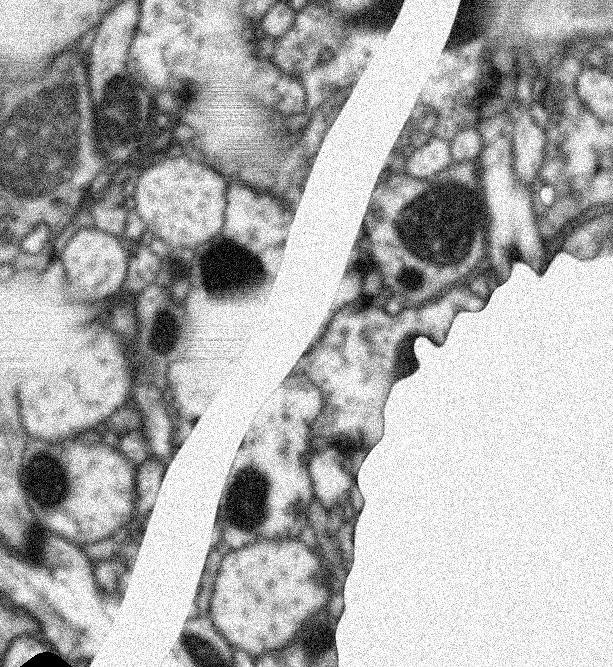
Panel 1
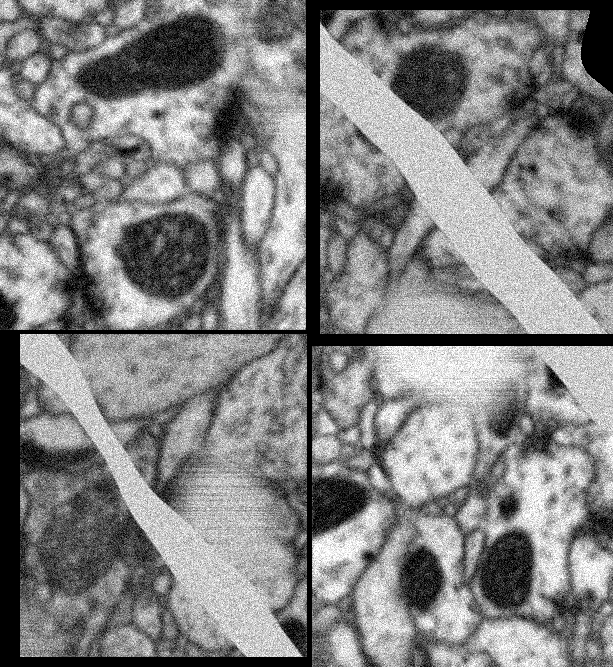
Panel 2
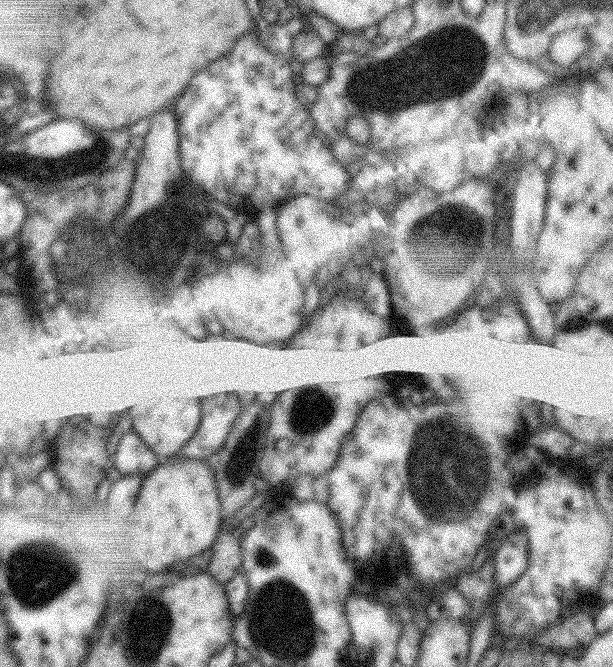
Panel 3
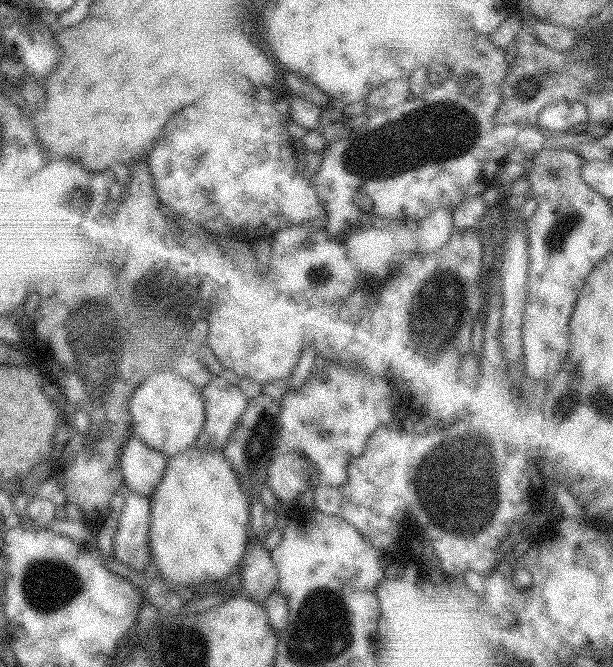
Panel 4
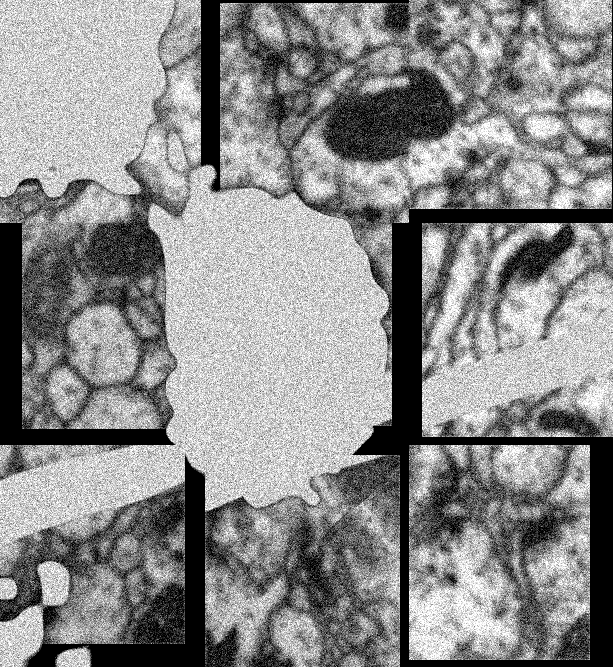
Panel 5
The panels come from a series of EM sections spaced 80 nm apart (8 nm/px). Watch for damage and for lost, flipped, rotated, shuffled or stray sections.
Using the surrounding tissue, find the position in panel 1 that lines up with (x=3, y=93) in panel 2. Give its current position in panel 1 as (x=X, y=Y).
(x=250, y=46)

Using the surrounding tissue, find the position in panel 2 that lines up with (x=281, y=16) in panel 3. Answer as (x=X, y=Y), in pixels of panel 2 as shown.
(x=8, y=11)

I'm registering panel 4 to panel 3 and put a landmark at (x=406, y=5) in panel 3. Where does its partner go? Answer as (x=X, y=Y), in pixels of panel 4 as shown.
(x=398, y=79)

